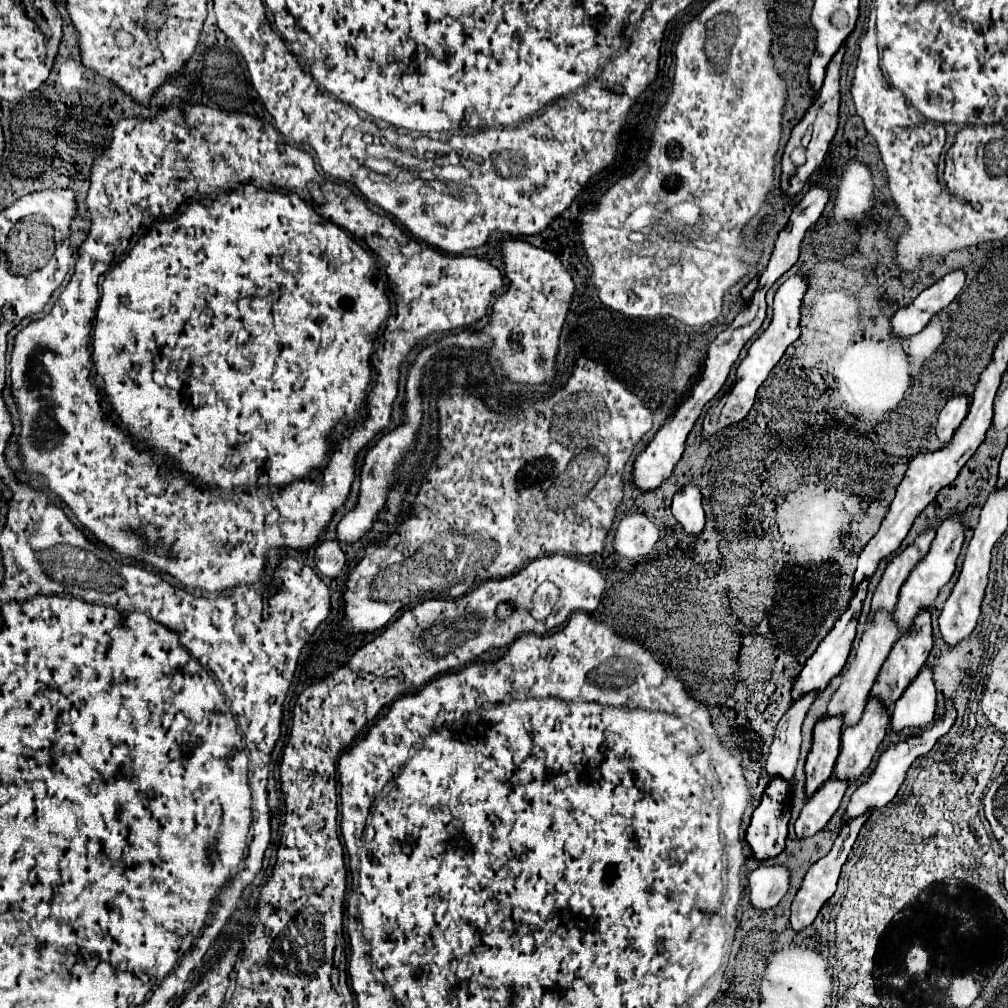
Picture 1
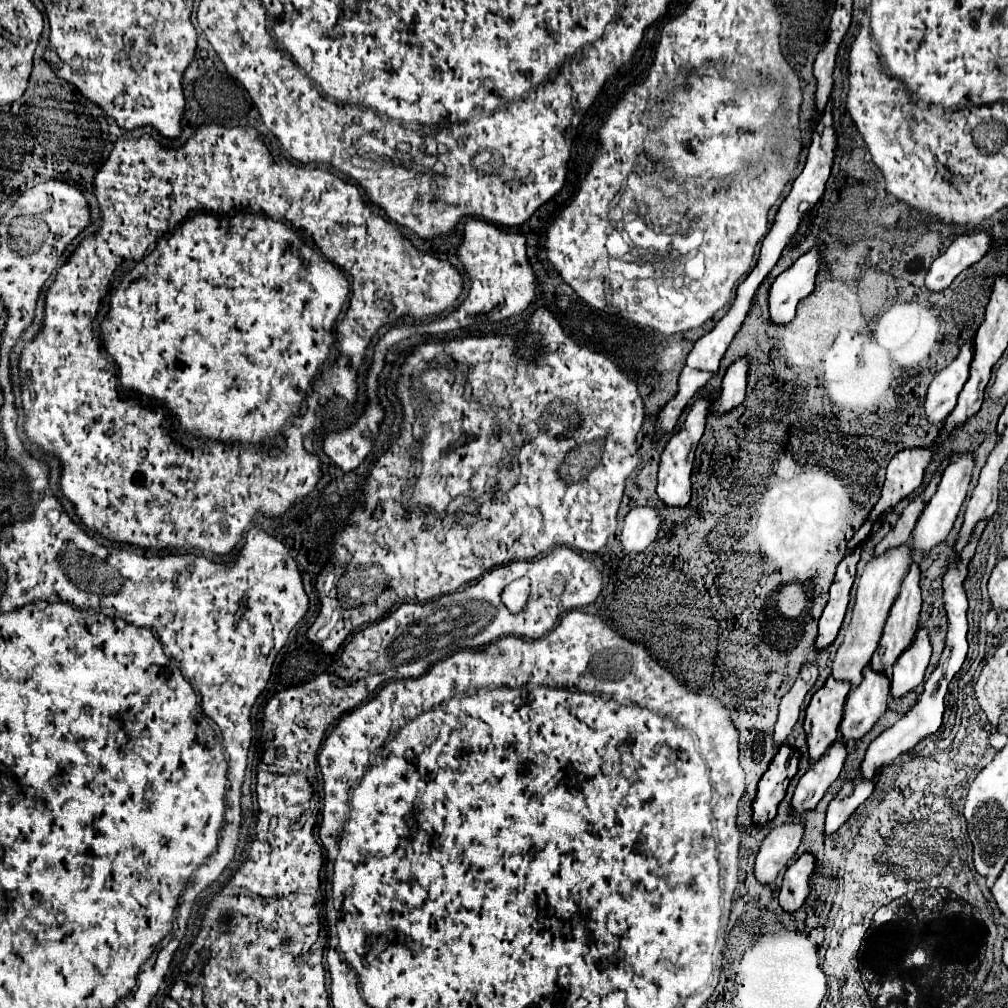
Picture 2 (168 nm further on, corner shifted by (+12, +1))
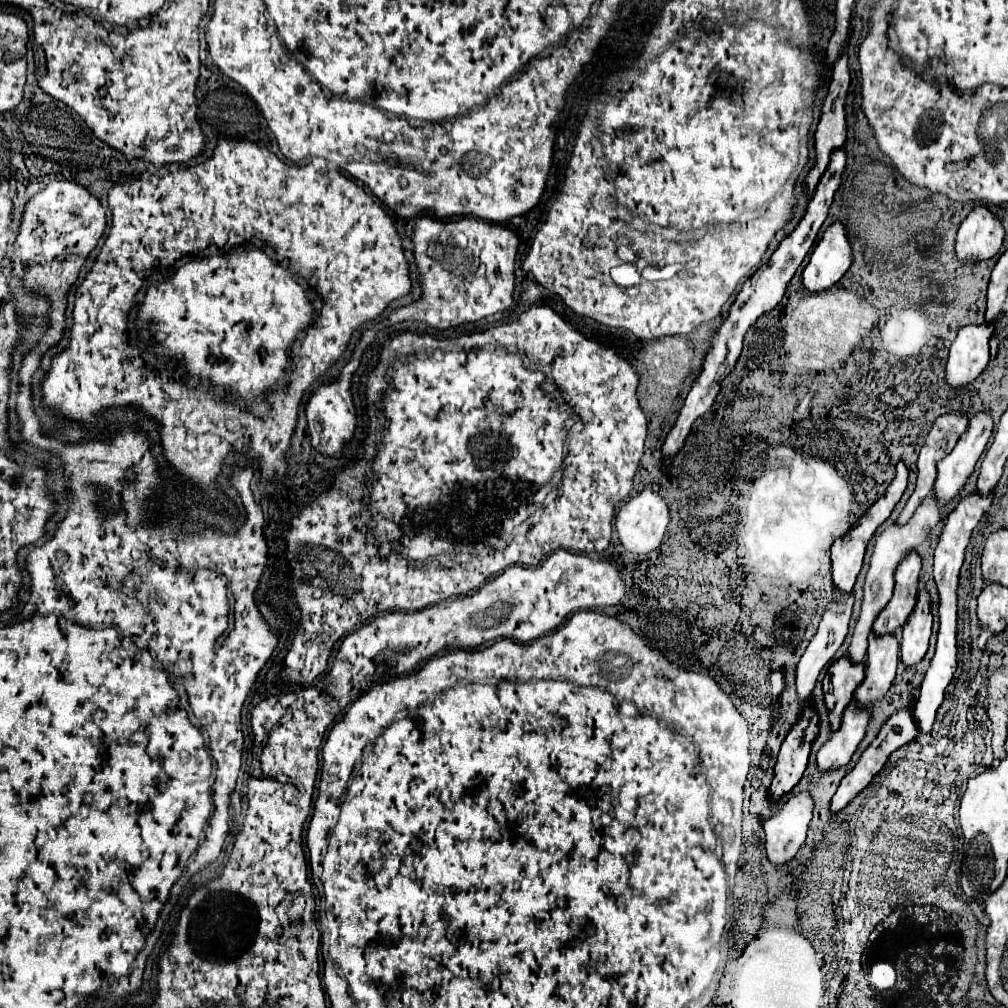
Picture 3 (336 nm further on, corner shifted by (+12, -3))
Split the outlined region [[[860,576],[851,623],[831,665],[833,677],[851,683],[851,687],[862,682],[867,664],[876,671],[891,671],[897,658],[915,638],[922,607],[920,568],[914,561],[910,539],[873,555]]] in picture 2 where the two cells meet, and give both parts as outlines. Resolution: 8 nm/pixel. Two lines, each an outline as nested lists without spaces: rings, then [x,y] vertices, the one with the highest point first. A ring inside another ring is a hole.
[[[908,539],[900,545],[883,551],[882,554],[873,555],[873,558],[865,564],[865,569],[862,570],[858,581],[851,623],[845,632],[845,640],[839,646],[831,665],[835,679],[847,681],[851,683],[851,687],[857,687],[862,682],[863,670],[867,664],[870,664],[871,657],[879,646],[888,611],[899,595],[901,582],[913,561],[914,549],[912,541]]]
[[[913,561],[900,586],[899,595],[888,611],[887,621],[884,622],[883,634],[879,646],[873,653],[870,664],[876,671],[891,671],[895,661],[913,642],[915,633],[920,625],[920,610],[922,607],[922,593],[920,590],[920,568],[916,561]]]

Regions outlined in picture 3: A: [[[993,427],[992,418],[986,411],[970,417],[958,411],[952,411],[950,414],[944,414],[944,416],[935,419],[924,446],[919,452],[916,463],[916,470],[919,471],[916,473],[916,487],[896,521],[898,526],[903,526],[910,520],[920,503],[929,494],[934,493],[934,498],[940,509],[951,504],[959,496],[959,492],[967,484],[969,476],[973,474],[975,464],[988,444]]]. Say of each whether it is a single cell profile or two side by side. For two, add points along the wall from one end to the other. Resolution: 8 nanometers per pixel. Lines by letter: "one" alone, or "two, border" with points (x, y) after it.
A: two, border (969, 417), (966, 429), (950, 452), (936, 464), (934, 492)

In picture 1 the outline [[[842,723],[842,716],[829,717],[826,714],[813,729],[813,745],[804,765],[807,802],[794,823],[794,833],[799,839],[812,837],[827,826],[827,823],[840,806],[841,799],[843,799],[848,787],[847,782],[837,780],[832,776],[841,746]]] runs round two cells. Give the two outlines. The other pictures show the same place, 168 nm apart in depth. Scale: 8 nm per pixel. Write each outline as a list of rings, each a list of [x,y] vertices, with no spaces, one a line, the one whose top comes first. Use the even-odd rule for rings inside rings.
[[[824,715],[813,729],[813,745],[805,763],[805,795],[811,797],[832,776],[839,756],[842,716]]]
[[[831,776],[814,795],[807,798],[798,819],[794,833],[799,839],[812,837],[827,826],[840,806],[848,783]]]

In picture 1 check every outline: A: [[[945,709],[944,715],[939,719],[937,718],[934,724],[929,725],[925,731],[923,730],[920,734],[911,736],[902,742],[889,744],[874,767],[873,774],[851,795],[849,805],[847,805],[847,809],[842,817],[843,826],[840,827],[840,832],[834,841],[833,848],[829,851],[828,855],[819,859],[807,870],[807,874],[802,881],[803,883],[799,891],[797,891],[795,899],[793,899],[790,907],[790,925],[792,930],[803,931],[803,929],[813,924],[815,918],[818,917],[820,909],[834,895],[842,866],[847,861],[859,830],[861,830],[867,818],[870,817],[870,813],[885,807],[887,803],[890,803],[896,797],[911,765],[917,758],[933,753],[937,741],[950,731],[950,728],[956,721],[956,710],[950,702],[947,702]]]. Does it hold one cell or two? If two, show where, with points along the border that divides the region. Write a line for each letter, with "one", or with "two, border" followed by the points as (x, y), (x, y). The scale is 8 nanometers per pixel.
A: two, border (869, 814), (865, 813), (857, 818), (853, 818), (843, 826)

